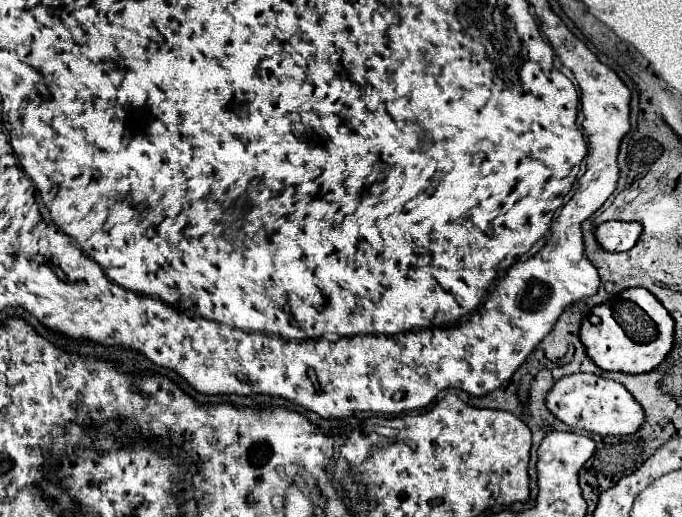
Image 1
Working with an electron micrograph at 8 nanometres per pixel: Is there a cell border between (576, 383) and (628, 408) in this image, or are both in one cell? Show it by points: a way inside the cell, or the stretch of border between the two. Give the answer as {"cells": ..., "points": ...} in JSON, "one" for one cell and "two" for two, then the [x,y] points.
{"cells":"one","points":[[581,390],[619,391]]}

